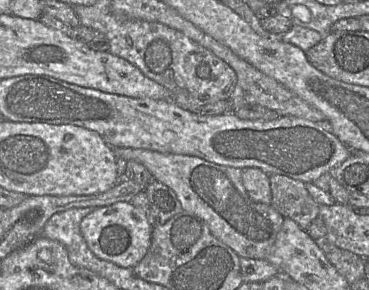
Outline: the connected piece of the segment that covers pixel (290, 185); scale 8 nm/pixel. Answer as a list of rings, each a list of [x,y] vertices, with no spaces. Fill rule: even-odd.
[[[269,175],[271,206],[284,218],[295,221],[305,231],[319,215],[319,205],[302,181],[284,175]]]

